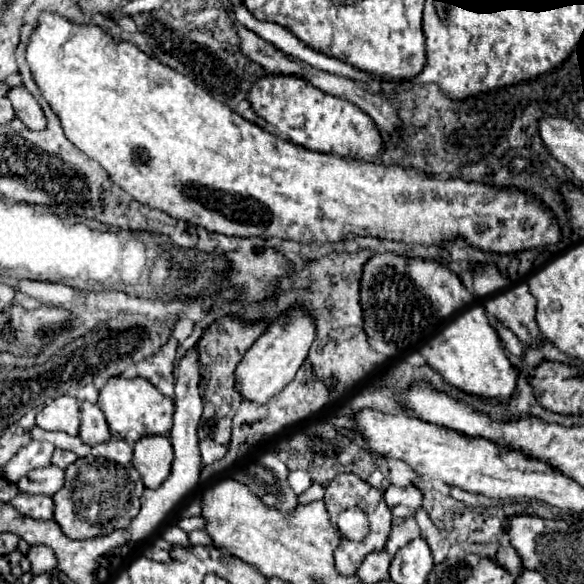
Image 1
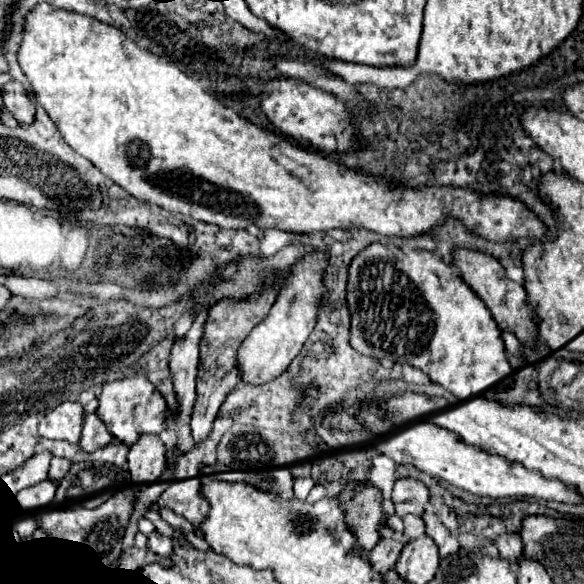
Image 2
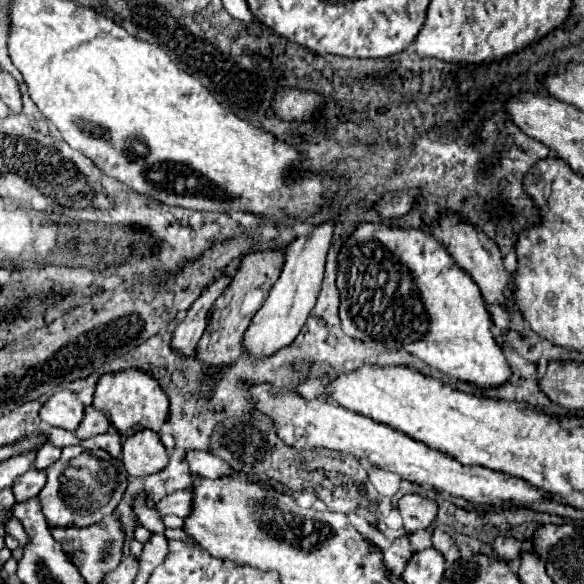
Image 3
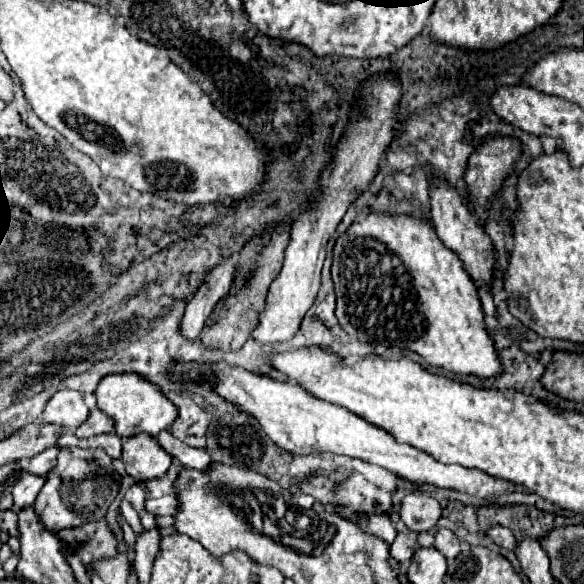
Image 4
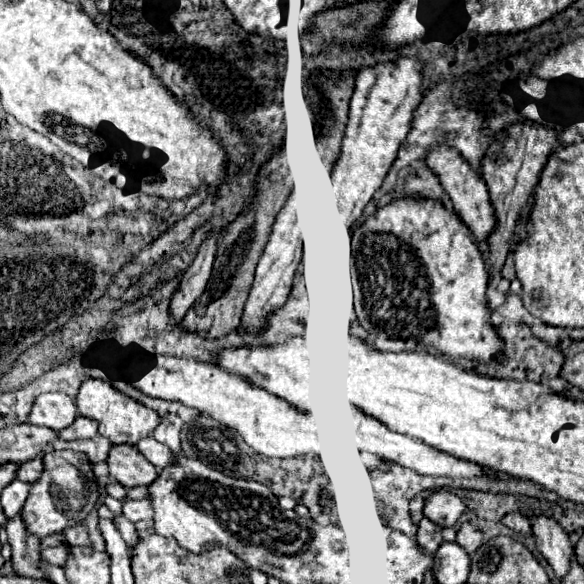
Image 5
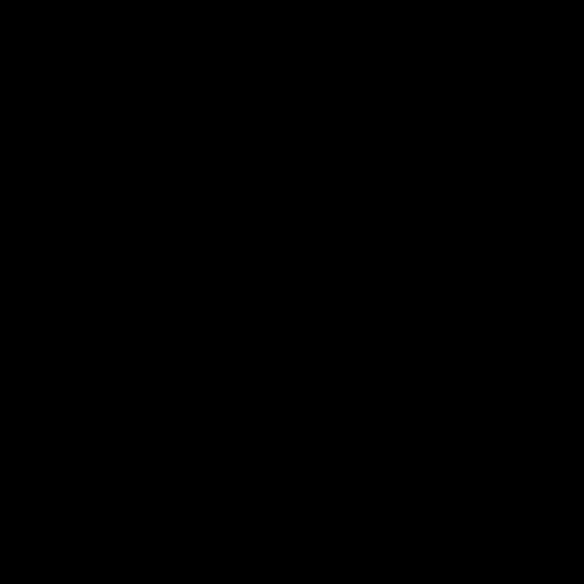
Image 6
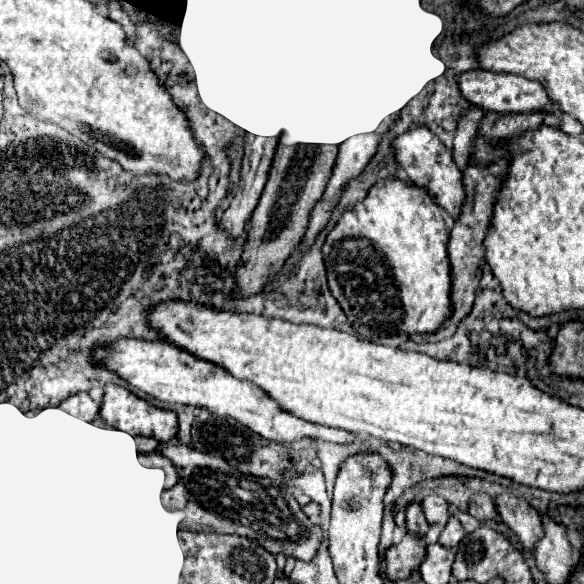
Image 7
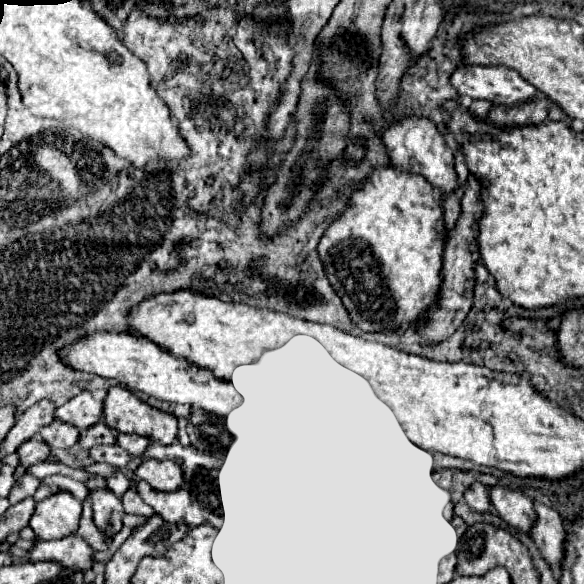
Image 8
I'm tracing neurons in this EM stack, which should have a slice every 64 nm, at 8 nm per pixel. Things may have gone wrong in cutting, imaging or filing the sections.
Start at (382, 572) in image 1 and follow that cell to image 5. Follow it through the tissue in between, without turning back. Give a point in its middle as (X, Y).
(429, 538)

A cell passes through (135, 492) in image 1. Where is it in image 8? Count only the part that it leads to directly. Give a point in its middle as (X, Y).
(56, 518)

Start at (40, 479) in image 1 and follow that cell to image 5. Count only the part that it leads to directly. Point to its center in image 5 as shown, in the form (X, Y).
(13, 497)

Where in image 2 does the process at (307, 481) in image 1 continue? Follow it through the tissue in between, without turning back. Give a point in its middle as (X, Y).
(303, 486)

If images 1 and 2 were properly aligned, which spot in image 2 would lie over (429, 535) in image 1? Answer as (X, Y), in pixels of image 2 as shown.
(433, 533)

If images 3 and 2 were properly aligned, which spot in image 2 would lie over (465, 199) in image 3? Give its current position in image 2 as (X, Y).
(468, 208)

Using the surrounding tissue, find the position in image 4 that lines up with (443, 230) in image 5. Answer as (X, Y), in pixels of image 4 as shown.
(422, 233)

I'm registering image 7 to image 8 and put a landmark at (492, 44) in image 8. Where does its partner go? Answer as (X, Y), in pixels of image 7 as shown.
(492, 44)

